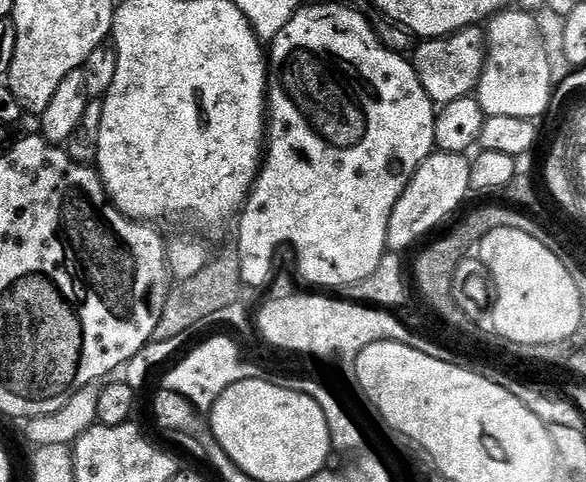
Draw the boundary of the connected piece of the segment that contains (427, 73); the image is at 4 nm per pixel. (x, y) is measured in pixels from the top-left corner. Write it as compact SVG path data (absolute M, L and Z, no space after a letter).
M467 29L464 31L455 31L452 35L444 35L436 39L426 39L412 54L412 64L414 72L418 74L418 80L423 89L426 90L426 96L432 100L435 105L445 105L456 101L457 99L467 98L475 90L478 84L478 78L482 73L482 61L484 58L484 35L481 30Z

